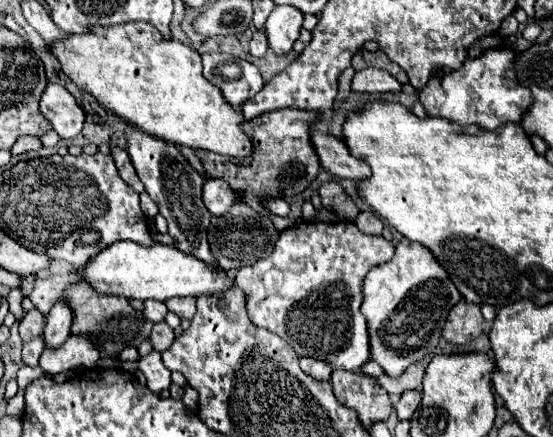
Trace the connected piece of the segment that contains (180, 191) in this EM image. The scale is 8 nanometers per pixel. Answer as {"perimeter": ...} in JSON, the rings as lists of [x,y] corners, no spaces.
{"perimeter":[[[133,124],[127,126],[125,138],[127,138],[127,154],[133,162],[133,168],[141,178],[141,182],[145,184],[147,194],[159,206],[159,212],[167,218],[169,234],[175,238],[175,248],[179,248],[181,252],[191,252],[191,256],[199,256],[201,260],[215,264],[215,258],[207,242],[207,228],[211,222],[211,214],[201,200],[205,178],[187,162],[177,144],[147,134]]]}

